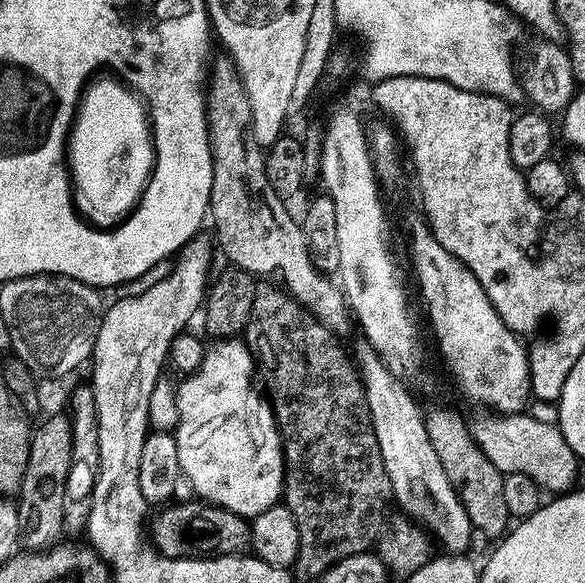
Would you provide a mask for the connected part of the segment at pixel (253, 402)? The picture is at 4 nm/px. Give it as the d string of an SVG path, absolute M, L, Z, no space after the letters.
M218 339L213 342L205 350L203 361L197 370L187 373L179 380L176 385L176 407L178 408L178 427L173 430L174 442L176 443L176 455L178 456L178 468L181 476L191 487L194 488L195 494L203 502L210 502L212 505L218 505L220 508L234 512L236 515L253 519L256 515L260 515L264 511L268 511L268 507L279 504L282 497L282 446L278 435L278 425L274 422L274 410L271 409L269 400L265 396L258 397L258 393L254 390L254 381L256 385L256 366L254 357L250 353L250 348L246 346L245 340L242 339Z

